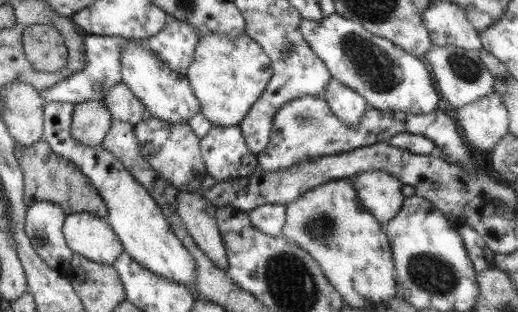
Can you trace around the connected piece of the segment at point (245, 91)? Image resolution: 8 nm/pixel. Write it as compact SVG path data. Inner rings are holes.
M207 34L199 38L186 78L199 100L199 112L214 127L239 127L273 75L263 48L249 34Z

